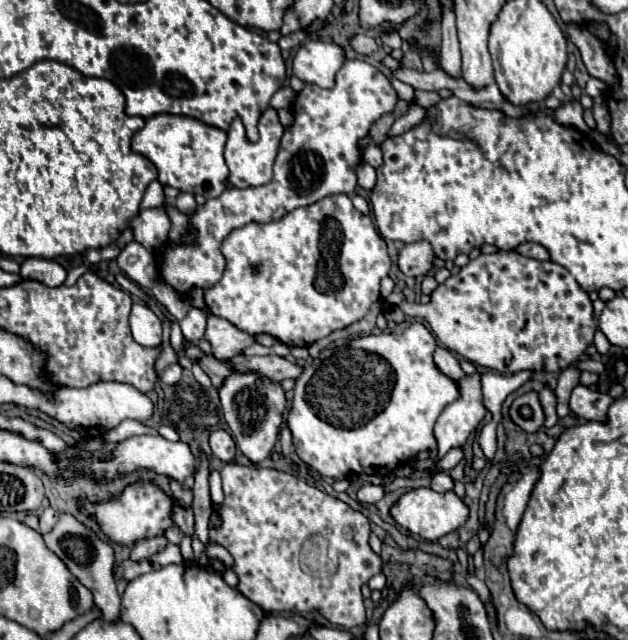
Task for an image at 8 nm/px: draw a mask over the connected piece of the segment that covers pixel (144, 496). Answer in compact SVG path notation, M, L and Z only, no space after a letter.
M137 483L127 487L117 499L109 501L109 503L97 503L97 505L89 505L83 503L83 513L85 515L95 515L105 537L113 543L123 543L123 545L131 545L139 539L149 539L149 537L157 537L163 535L163 531L173 525L169 513L171 513L171 499L159 491L155 485L151 483Z

